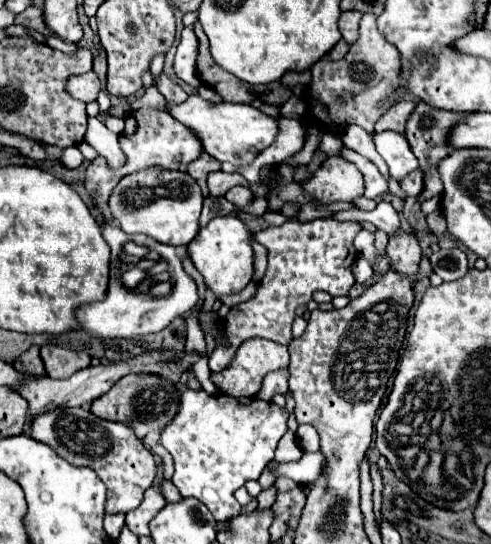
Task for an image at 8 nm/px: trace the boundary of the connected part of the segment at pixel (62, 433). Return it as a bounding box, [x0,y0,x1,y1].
[30,408,156,514]

